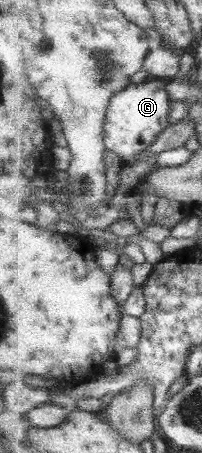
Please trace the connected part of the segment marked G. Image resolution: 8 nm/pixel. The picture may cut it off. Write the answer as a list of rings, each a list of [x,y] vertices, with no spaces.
[[[149,78],[114,95],[108,108],[108,118],[104,127],[106,148],[118,155],[122,161],[137,158],[158,139],[158,136],[171,124],[172,99],[168,95],[167,84],[159,78]]]

